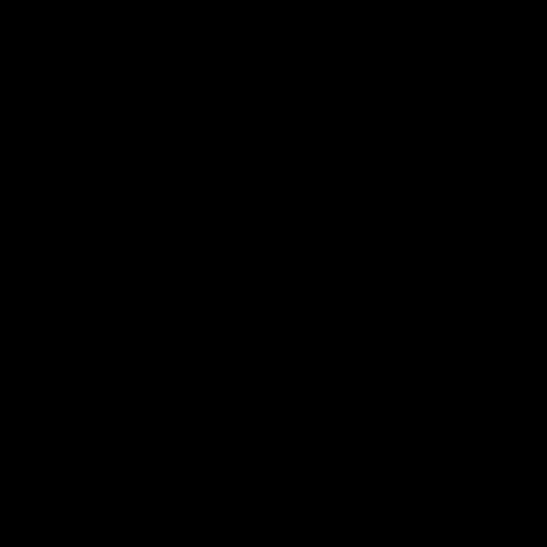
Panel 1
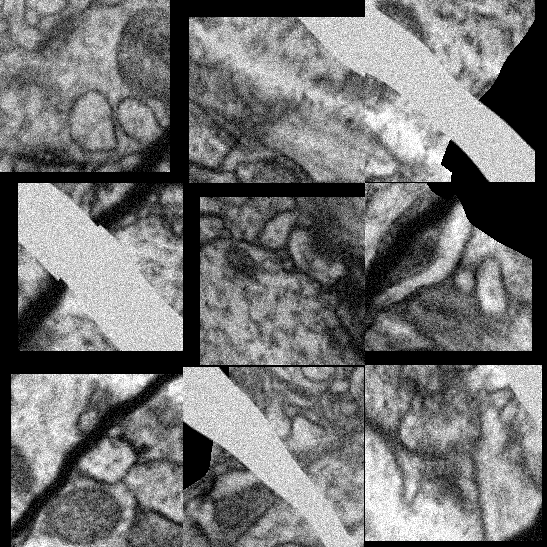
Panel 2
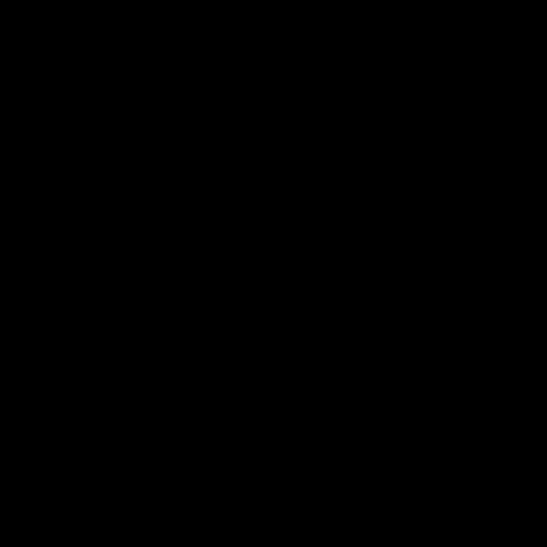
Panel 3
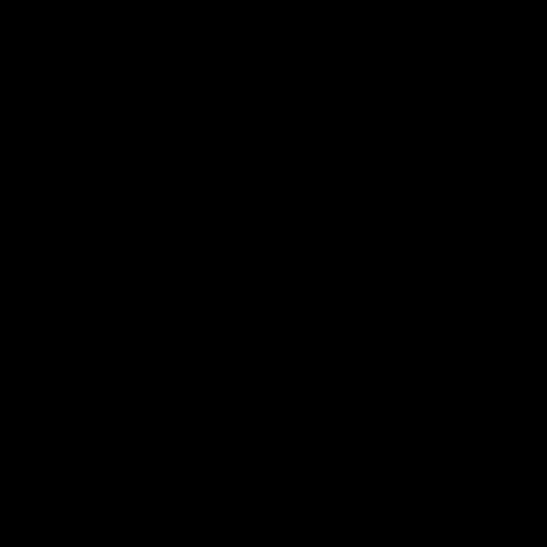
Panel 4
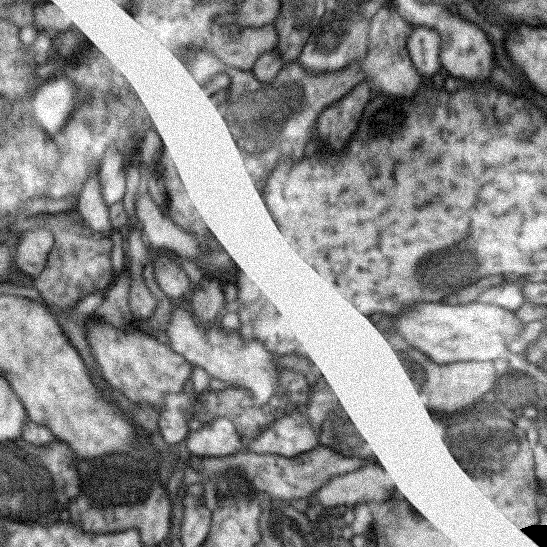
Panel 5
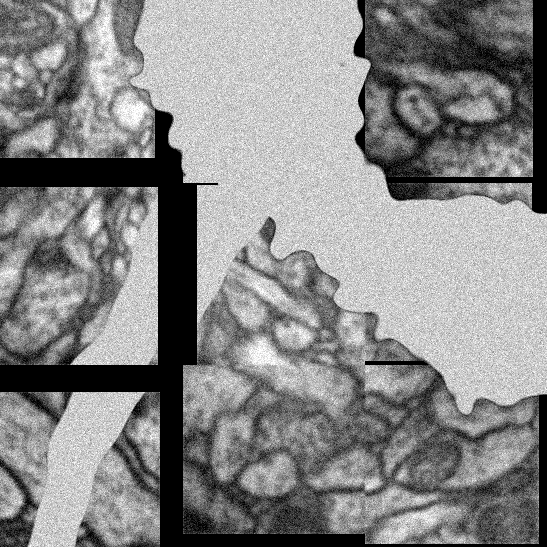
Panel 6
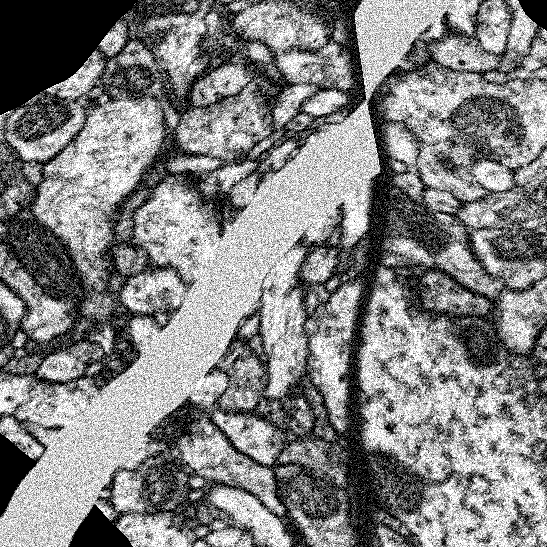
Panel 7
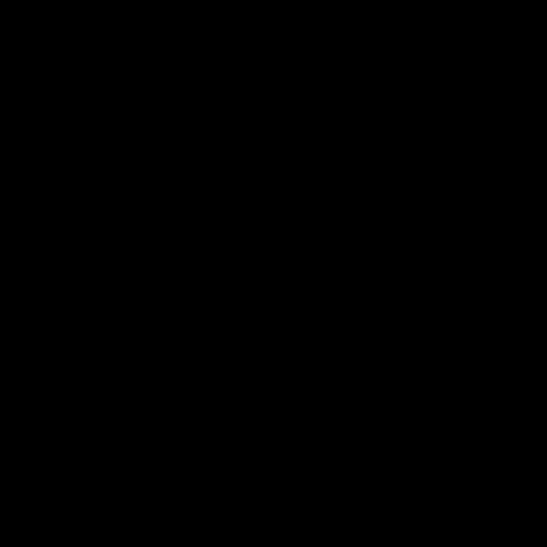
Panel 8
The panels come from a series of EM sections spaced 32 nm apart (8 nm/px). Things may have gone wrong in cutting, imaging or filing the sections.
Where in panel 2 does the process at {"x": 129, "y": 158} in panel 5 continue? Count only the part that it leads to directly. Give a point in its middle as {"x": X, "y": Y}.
{"x": 495, "y": 373}

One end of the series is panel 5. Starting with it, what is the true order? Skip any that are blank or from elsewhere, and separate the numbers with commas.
5, 7, 6, 2

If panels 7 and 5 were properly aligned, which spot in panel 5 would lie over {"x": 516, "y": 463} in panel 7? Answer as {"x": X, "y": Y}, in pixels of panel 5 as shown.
{"x": 489, "y": 151}

